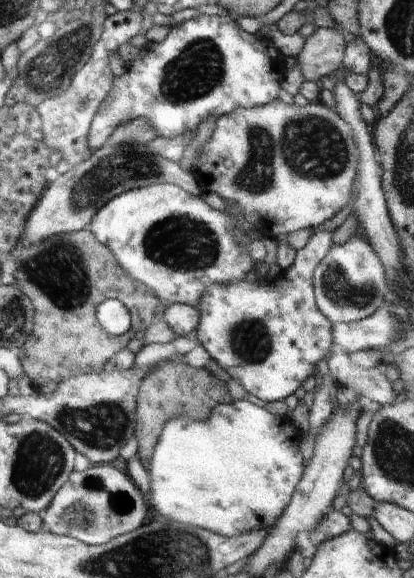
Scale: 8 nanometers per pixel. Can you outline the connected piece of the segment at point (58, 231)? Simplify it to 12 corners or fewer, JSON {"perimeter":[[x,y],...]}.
{"perimeter":[[145,145],[103,146],[55,175],[24,236],[88,230],[114,196],[199,182]]}

